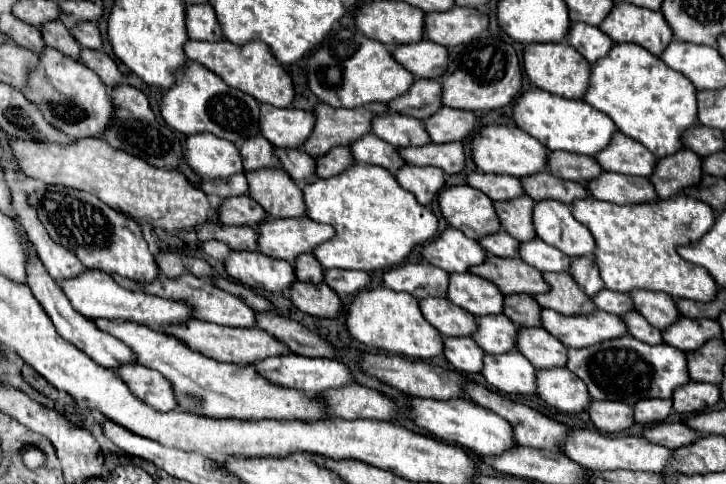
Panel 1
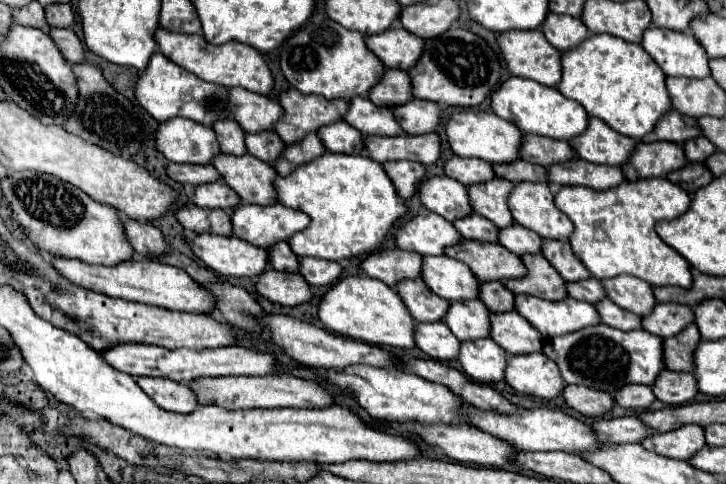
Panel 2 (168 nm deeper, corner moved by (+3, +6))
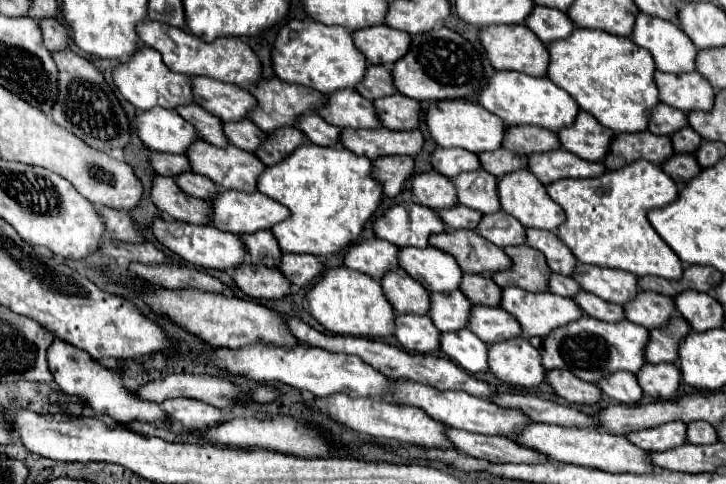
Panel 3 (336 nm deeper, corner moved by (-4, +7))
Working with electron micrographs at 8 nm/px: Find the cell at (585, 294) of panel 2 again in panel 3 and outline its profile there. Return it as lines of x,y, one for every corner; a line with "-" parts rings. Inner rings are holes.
553,273
553,275
549,275
549,291
555,295
561,295
561,297
573,297
577,291
581,291
581,287
577,283
573,283
571,277

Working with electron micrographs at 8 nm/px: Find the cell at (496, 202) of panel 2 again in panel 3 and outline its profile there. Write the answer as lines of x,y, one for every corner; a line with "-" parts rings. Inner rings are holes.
469,171
455,175
453,185
457,189
457,201
465,207
481,211
483,215
495,213
501,209
497,195
497,177
487,171

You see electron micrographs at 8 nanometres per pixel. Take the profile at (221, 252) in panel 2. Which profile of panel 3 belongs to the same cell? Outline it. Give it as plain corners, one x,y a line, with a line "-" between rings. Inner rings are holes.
153,219
153,235
163,247
167,247
169,251
173,251
183,261
187,261
195,267
229,271
245,261
245,247
243,247
241,239
233,233
219,231
211,225
191,225
191,223
183,223
183,221

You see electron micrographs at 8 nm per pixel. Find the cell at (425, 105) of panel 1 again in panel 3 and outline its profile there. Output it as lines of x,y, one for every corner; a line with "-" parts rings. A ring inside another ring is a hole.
369,65
363,83
357,85
355,91
369,101
381,99
385,95
393,95
395,87
391,81
391,71
387,71
385,67
379,67
379,65

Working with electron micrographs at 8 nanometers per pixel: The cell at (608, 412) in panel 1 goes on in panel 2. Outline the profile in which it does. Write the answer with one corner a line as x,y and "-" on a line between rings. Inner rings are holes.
568,384
564,388
564,400
570,408
590,418
600,418
614,408
614,398
608,392
574,384

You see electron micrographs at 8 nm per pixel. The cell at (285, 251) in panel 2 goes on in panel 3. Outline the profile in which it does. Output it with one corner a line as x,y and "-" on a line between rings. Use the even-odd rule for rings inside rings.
255,231
253,235
239,235
245,243
245,251
253,265
277,267
281,259
281,249
271,231

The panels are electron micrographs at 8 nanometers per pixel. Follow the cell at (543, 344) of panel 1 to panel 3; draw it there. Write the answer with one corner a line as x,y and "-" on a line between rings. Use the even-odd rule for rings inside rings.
473,305
473,315
469,317
467,329
479,335
479,339
487,345
523,335
519,323
501,307

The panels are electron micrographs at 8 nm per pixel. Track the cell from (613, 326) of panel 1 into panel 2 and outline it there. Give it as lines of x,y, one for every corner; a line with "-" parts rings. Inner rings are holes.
516,296
516,312
522,314
536,330
540,330
544,338
564,336
564,334
578,332
578,330
582,330
586,326
602,324
594,304
578,302
574,298
566,298
562,302
550,302
550,300
542,300
542,298
536,298
536,296

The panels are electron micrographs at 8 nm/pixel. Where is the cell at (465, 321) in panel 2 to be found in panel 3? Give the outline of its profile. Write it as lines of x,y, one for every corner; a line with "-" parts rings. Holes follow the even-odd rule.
449,291
441,295
429,293
429,297
431,309
427,315
433,319
433,325
439,331
457,331
467,325
471,303
465,295
461,295
461,291

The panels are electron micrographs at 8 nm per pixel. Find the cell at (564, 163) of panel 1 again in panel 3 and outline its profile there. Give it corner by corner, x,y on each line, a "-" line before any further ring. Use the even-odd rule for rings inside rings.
507,127
503,135
503,147
517,153
517,155
531,155
531,153
545,153
559,149
557,133
541,131
541,127

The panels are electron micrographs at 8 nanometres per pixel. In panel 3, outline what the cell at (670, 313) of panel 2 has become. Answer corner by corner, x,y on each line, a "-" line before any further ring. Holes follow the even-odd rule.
639,291
635,299
623,305
623,311
627,321
647,329
655,329
663,327
669,321
669,317
675,313
675,305
673,299
667,295
653,291

